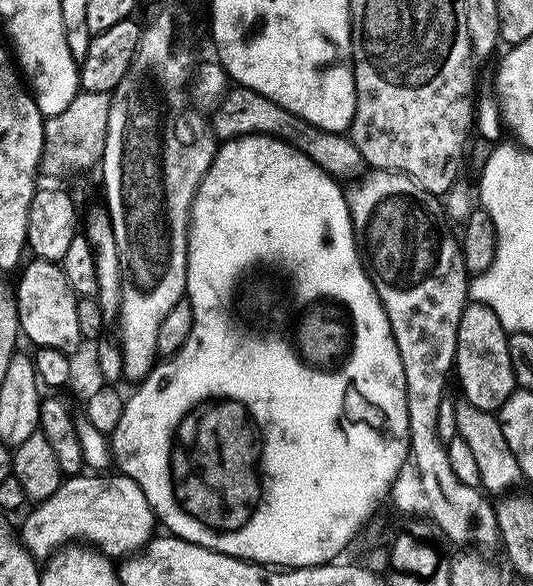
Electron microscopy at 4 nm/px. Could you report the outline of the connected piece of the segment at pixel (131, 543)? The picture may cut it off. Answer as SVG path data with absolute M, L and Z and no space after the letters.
M80 474L69 476L64 479L61 487L57 489L49 498L38 501L35 508L23 520L23 538L21 544L32 557L47 556L51 548L59 548L62 544L67 544L70 540L75 540L80 536L83 540L88 540L91 544L100 544L111 556L126 557L136 550L142 549L146 545L157 528L157 517L149 506L141 486L133 478L122 474Z

